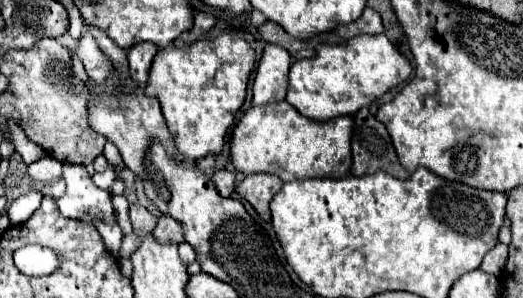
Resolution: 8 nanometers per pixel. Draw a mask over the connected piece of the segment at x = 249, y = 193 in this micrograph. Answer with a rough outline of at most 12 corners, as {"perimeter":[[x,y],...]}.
{"perimeter":[[248,175],[236,187],[264,221],[284,181],[276,175]]}

